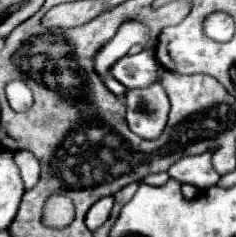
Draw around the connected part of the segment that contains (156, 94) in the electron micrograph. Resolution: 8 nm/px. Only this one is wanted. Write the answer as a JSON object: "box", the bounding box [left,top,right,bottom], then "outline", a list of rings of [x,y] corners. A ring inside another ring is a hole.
{"box":[125,82,169,140],"outline":[[[155,82],[147,88],[127,90],[125,104],[129,128],[145,140],[159,138],[169,114],[169,98],[161,84]]]}

